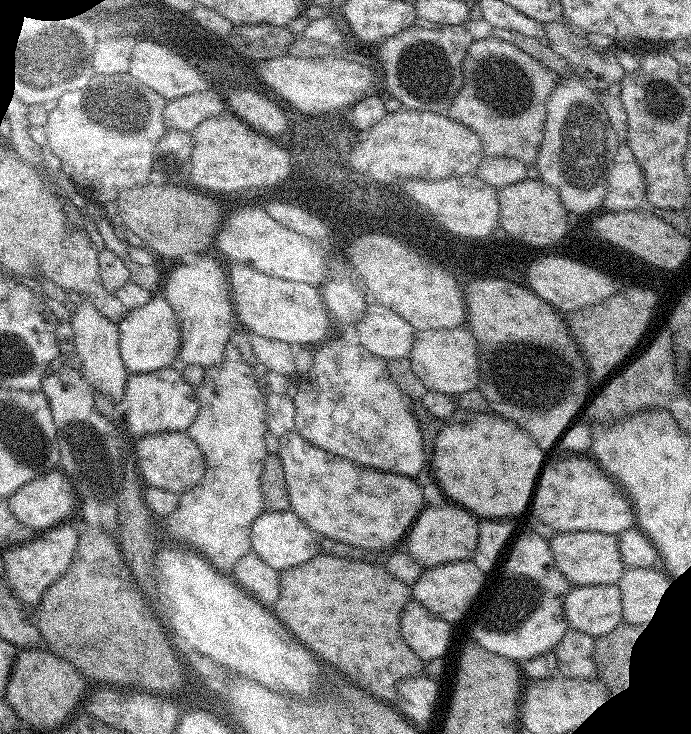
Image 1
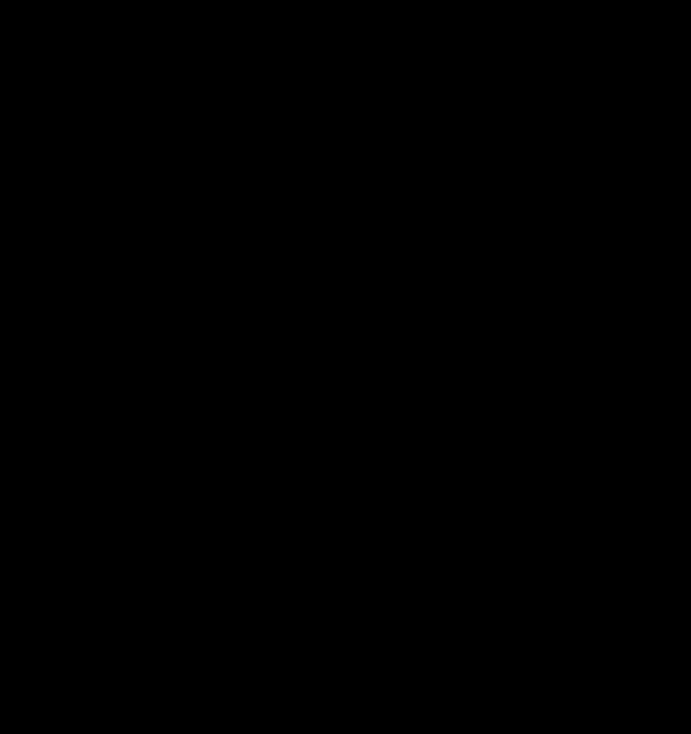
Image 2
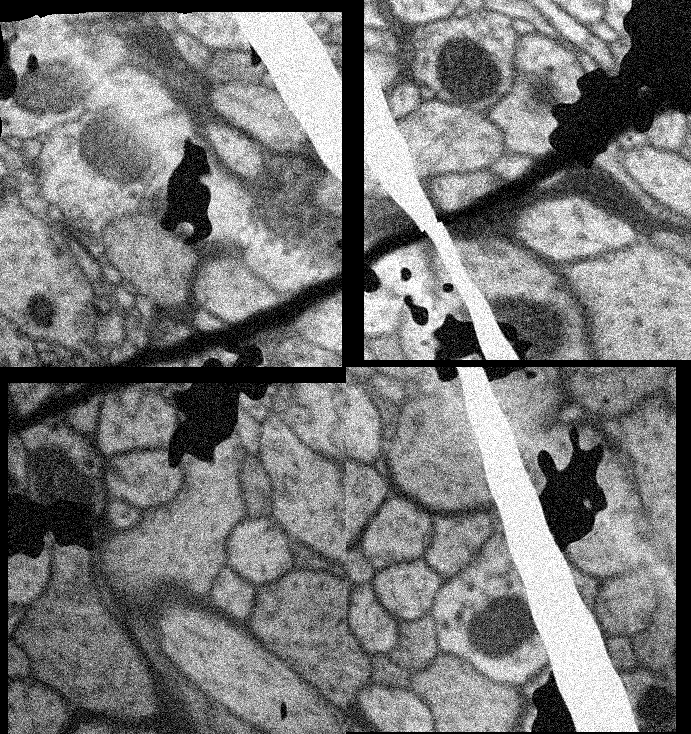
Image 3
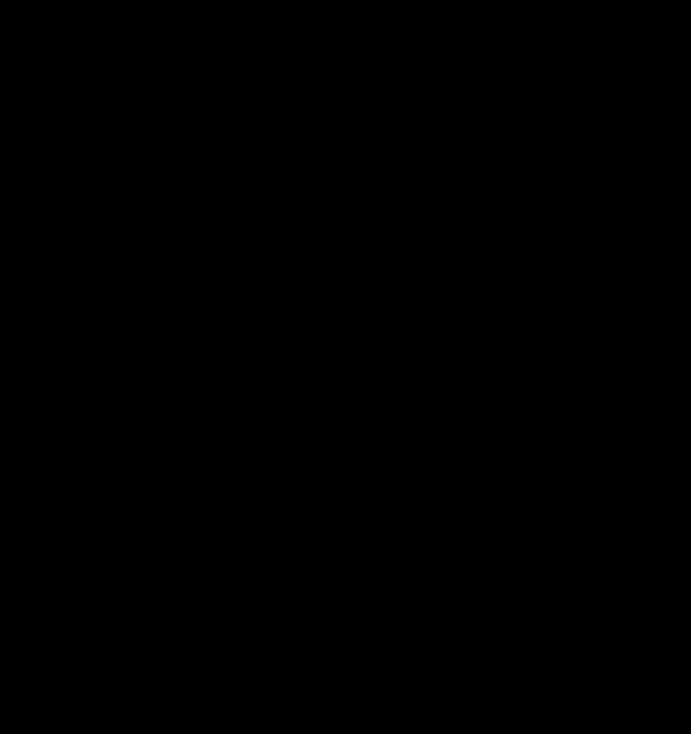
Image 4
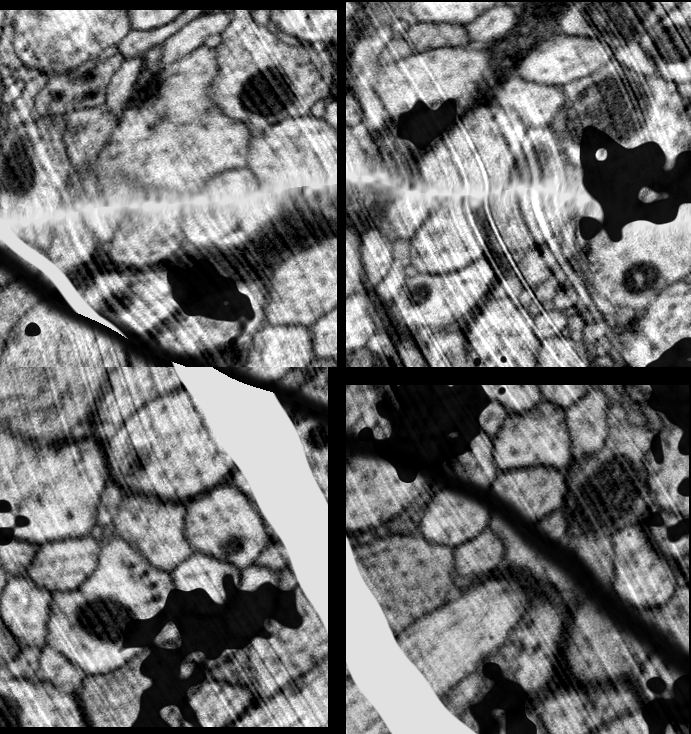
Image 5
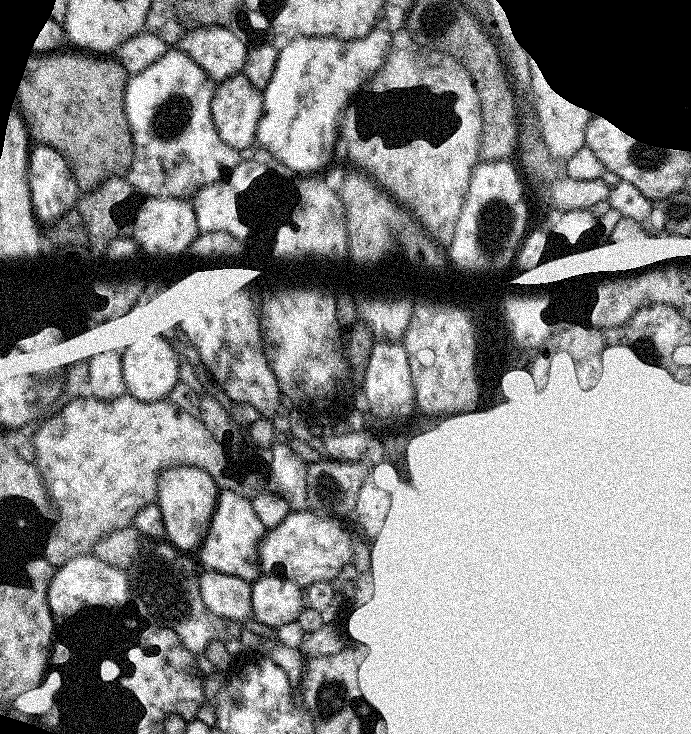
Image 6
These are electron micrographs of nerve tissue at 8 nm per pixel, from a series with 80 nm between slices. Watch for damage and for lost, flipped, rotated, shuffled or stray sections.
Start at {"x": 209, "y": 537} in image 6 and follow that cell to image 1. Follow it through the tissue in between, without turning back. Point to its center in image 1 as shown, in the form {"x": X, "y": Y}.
{"x": 161, "y": 401}

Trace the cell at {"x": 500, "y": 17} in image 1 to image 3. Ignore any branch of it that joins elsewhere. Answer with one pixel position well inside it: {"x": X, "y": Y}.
{"x": 566, "y": 27}

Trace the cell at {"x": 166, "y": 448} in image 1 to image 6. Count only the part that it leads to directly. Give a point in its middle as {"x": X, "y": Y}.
{"x": 185, "y": 501}

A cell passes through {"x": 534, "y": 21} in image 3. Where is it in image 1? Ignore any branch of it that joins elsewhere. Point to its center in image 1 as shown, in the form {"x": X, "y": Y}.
{"x": 441, "y": 12}

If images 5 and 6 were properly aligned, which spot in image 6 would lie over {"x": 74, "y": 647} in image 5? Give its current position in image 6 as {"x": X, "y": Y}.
{"x": 156, "y": 77}

